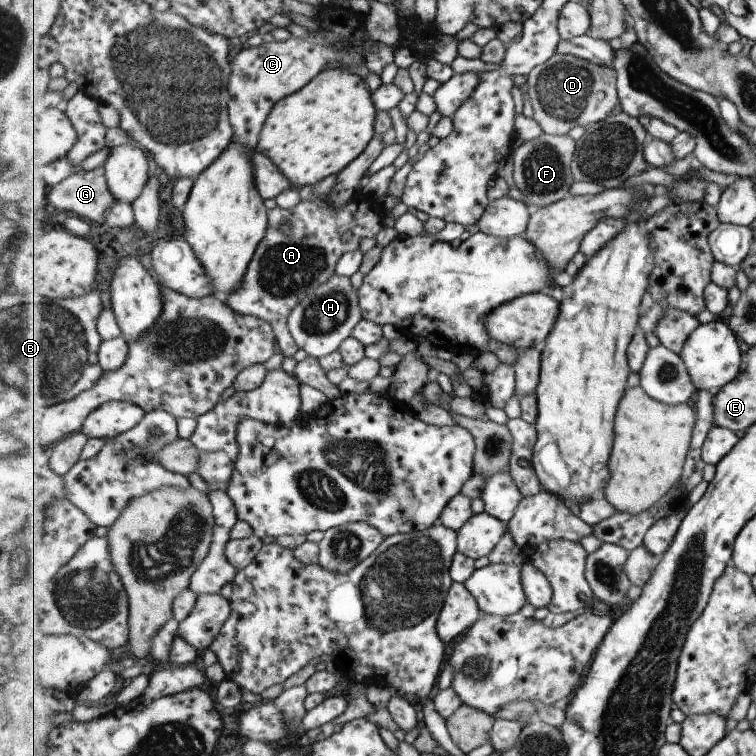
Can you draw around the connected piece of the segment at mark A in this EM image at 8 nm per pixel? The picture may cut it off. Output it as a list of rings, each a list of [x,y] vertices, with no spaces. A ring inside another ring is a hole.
[[[306,185],[300,188],[299,193],[300,202],[295,207],[288,210],[275,207],[268,212],[269,229],[267,230],[266,238],[263,238],[262,245],[259,246],[255,259],[251,262],[246,277],[243,278],[243,286],[239,286],[239,290],[229,294],[229,298],[225,300],[239,314],[257,316],[257,318],[269,322],[274,327],[278,351],[283,356],[292,358],[293,354],[299,350],[298,343],[294,340],[289,326],[290,315],[293,310],[307,296],[314,294],[323,284],[327,284],[333,278],[336,274],[338,263],[347,252],[359,250],[359,242],[363,238],[374,238],[374,236],[379,234],[379,230],[384,228],[383,206],[378,206],[378,203],[364,192],[364,188],[360,189],[347,204],[343,204],[343,208],[327,202],[325,195],[314,195],[313,185]],[[283,222],[291,224],[291,228],[293,228],[291,234],[285,234],[281,230]],[[347,232],[353,232],[353,238],[349,242],[343,242],[343,236]]]

